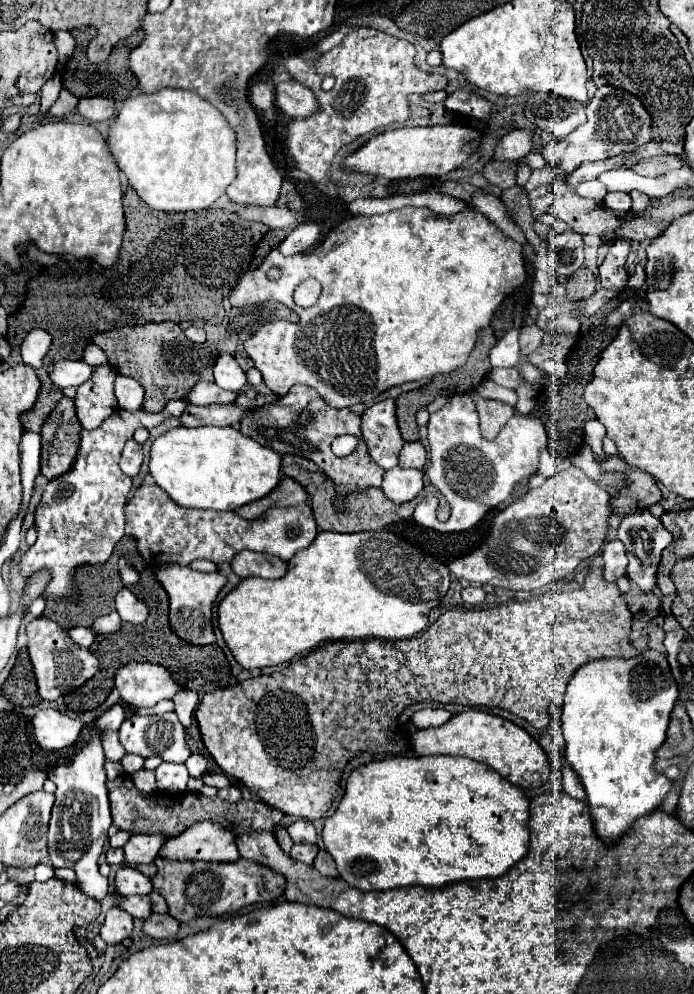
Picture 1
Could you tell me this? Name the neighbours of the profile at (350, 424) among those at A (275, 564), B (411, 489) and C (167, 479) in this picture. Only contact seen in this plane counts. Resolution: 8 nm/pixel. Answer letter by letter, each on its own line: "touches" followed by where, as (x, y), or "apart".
A: apart
B: touches (382, 478)
C: touches (260, 443)

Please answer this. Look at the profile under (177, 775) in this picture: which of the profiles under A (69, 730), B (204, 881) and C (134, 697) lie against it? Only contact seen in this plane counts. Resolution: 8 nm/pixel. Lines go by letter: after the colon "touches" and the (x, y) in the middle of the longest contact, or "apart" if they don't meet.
A: apart
B: apart
C: apart

